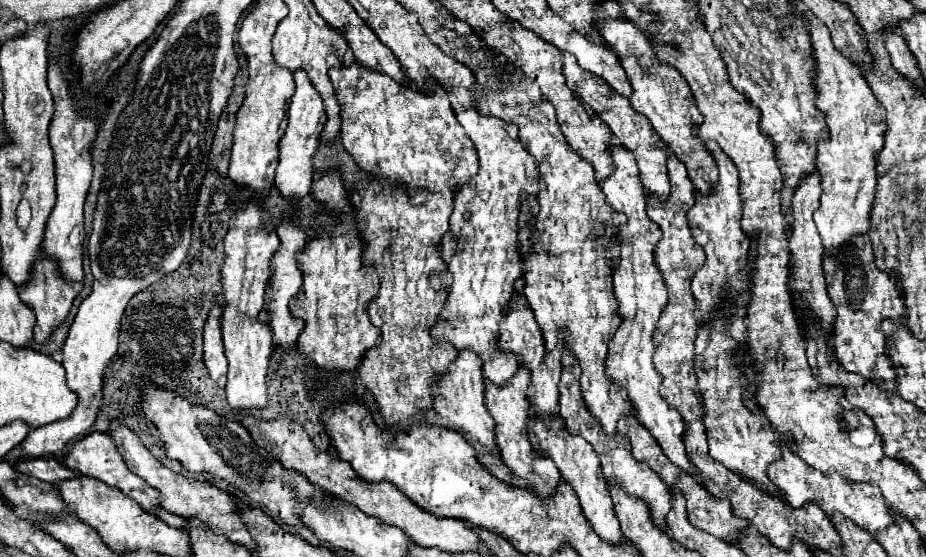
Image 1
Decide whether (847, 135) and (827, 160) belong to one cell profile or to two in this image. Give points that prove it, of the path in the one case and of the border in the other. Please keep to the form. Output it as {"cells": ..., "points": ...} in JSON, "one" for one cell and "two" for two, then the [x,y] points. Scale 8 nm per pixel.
{"cells":"one","points":[[830,160]]}

